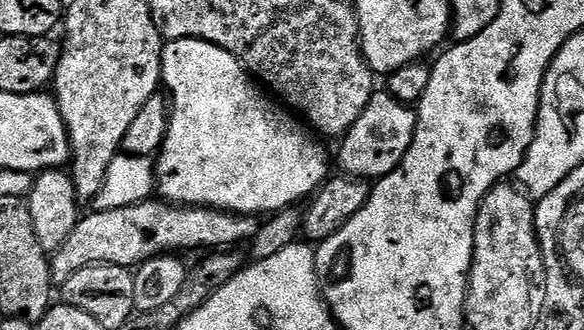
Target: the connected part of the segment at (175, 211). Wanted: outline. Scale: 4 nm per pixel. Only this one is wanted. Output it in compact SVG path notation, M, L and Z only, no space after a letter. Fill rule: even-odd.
M151 200L134 203L130 207L112 208L111 210L97 210L92 214L79 217L72 236L60 244L58 250L53 251L50 260L50 276L55 287L60 288L71 276L76 276L80 268L104 264L116 264L127 268L137 268L149 258L156 258L167 252L182 252L178 250L209 251L211 248L234 248L243 242L249 243L256 236L260 222L257 217L248 214L231 214L229 210L216 210L208 206L183 206L171 204L165 200Z

